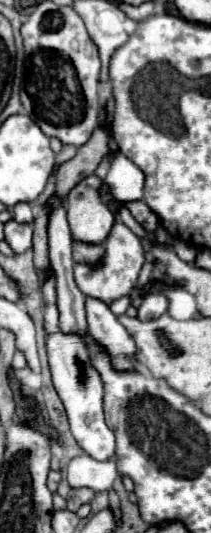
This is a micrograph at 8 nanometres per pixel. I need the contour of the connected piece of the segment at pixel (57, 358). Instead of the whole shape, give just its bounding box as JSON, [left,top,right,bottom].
[42,273,114,461]

